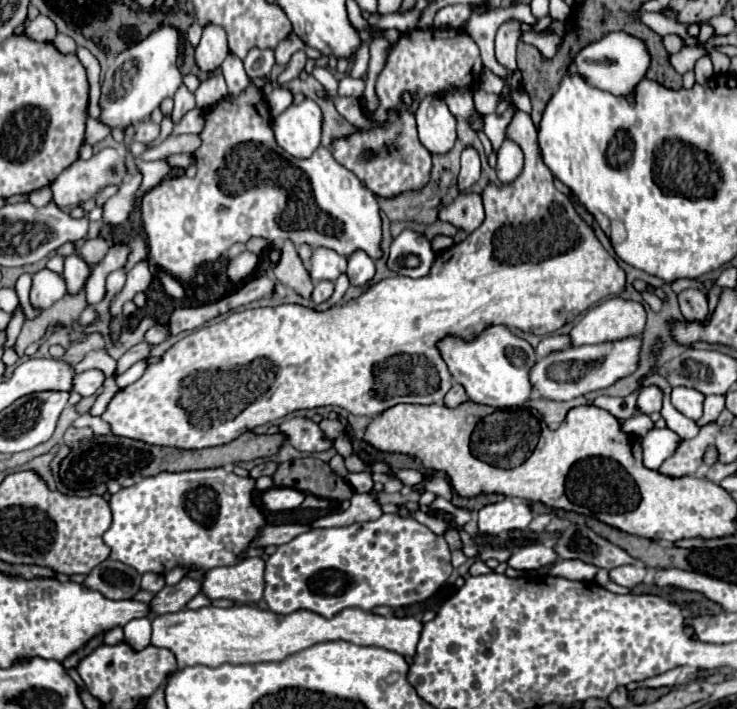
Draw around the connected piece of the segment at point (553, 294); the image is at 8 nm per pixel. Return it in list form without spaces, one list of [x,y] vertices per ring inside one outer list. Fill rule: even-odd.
[[[518,111],[516,117],[512,119],[510,127],[508,127],[508,135],[506,137],[512,139],[512,141],[518,141],[518,145],[522,147],[522,151],[524,151],[524,171],[512,183],[506,183],[506,185],[500,185],[500,187],[496,187],[494,183],[486,185],[486,189],[482,193],[482,201],[484,201],[484,209],[486,209],[484,223],[476,231],[472,231],[466,237],[466,241],[462,241],[458,245],[452,245],[450,249],[440,251],[438,257],[436,257],[436,263],[434,263],[434,269],[432,269],[430,277],[422,277],[422,279],[390,277],[390,279],[384,279],[380,283],[370,285],[356,301],[350,301],[350,303],[346,303],[342,307],[330,307],[324,313],[316,313],[316,311],[306,309],[306,307],[300,307],[300,305],[253,307],[252,304],[255,302],[253,301],[246,307],[240,307],[234,309],[234,311],[228,311],[224,315],[218,315],[218,317],[210,319],[203,327],[186,333],[184,339],[180,339],[178,343],[174,343],[164,353],[164,357],[158,363],[148,365],[146,367],[146,373],[134,385],[128,385],[126,389],[120,389],[114,395],[114,399],[110,401],[106,413],[102,415],[102,419],[110,425],[112,433],[118,435],[118,437],[136,439],[136,441],[144,441],[144,443],[150,443],[150,445],[178,447],[178,449],[206,449],[206,447],[216,447],[216,445],[230,443],[236,437],[240,437],[244,431],[250,431],[254,427],[266,425],[270,421],[278,421],[278,419],[282,419],[282,417],[286,417],[286,415],[290,415],[294,411],[300,411],[300,409],[314,409],[314,407],[324,407],[324,405],[338,405],[338,407],[342,407],[342,409],[346,409],[346,411],[350,411],[354,415],[366,415],[366,417],[372,417],[374,419],[374,417],[382,415],[386,409],[390,409],[390,407],[394,407],[398,403],[440,405],[442,399],[444,399],[444,395],[452,389],[452,375],[450,375],[446,363],[442,361],[442,357],[440,357],[440,353],[436,349],[436,341],[442,339],[444,335],[452,333],[452,335],[460,335],[464,339],[472,339],[476,333],[480,333],[484,327],[488,327],[492,323],[500,323],[500,325],[506,325],[506,327],[516,327],[516,329],[522,329],[522,331],[534,333],[534,335],[548,335],[548,333],[558,331],[562,325],[574,321],[580,313],[584,313],[588,307],[596,305],[598,301],[602,301],[606,297],[616,297],[616,295],[624,293],[624,289],[626,289],[626,273],[620,269],[620,265],[616,263],[616,259],[602,247],[602,243],[598,241],[598,237],[590,229],[590,225],[576,213],[576,209],[570,203],[570,199],[554,187],[552,173],[550,173],[550,169],[546,167],[546,163],[542,159],[542,151],[538,147],[538,133],[536,133],[536,127],[534,127],[530,115]],[[404,355],[414,357],[414,365],[410,365],[410,363],[402,365],[402,357]],[[378,363],[382,363],[380,383],[382,383],[382,391],[384,391],[382,395],[384,395],[384,399],[378,397],[378,393],[374,391],[374,375],[372,375],[372,369]]]

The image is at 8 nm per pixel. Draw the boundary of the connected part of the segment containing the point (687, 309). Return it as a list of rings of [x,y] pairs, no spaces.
[[[684,289],[682,293],[678,293],[678,303],[686,321],[704,323],[708,319],[708,301],[702,291]]]

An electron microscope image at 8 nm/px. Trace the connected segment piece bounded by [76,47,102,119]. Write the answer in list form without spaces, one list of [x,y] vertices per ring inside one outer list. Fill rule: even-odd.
[[[78,47],[76,51],[80,63],[86,67],[88,71],[88,81],[90,81],[90,117],[100,117],[102,107],[100,107],[101,84],[100,84],[100,64],[96,57],[92,55],[86,47]]]

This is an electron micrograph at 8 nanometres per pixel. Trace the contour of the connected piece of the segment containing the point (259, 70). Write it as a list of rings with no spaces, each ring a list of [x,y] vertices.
[[[254,47],[246,59],[244,59],[244,67],[246,67],[246,73],[256,79],[256,77],[264,77],[270,73],[270,69],[274,67],[274,49],[258,49]]]

